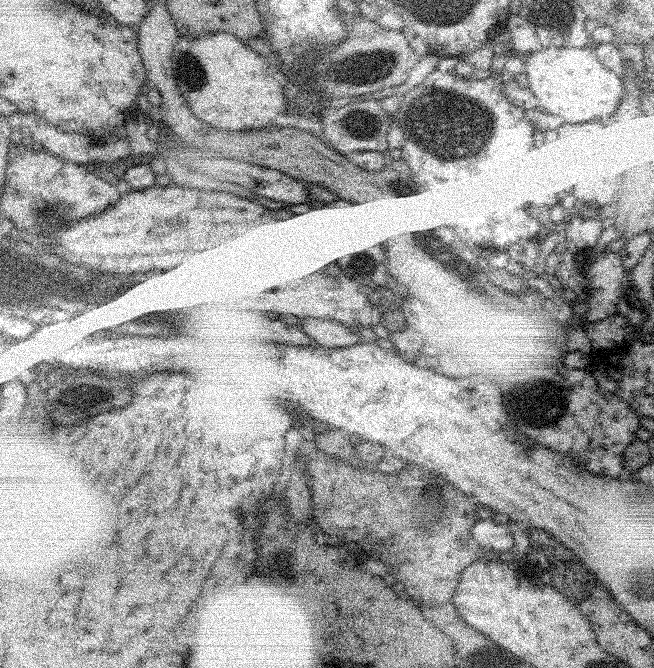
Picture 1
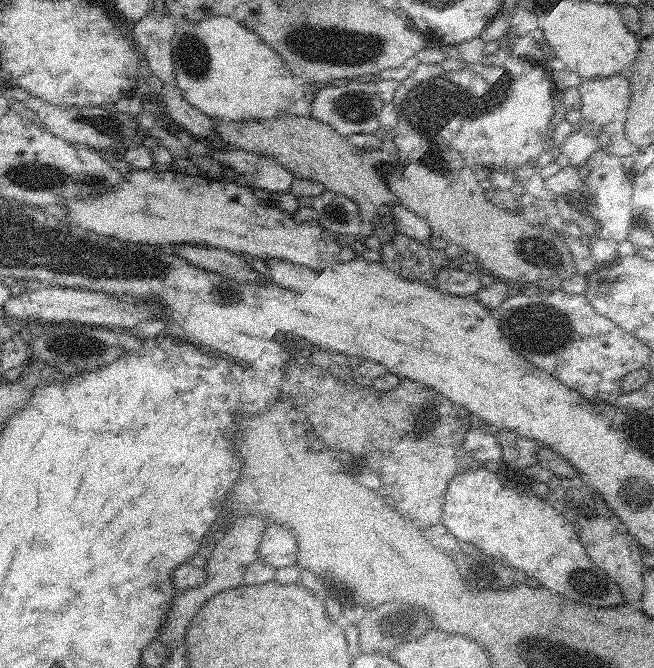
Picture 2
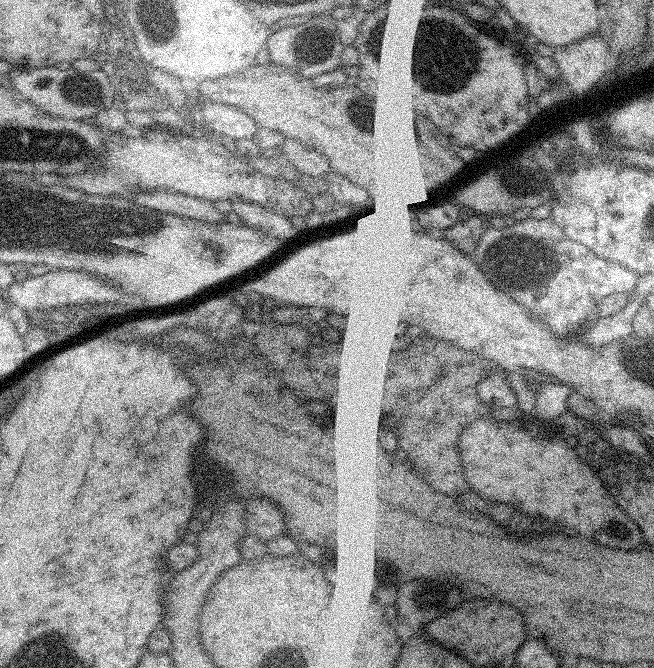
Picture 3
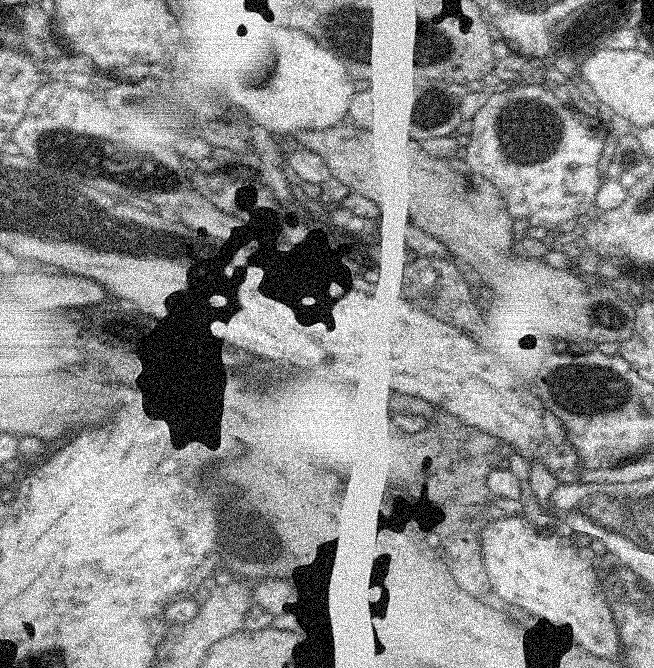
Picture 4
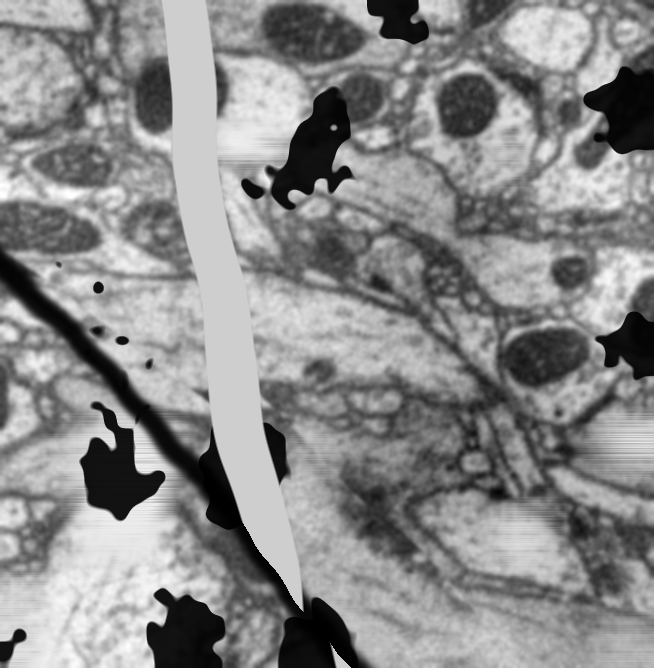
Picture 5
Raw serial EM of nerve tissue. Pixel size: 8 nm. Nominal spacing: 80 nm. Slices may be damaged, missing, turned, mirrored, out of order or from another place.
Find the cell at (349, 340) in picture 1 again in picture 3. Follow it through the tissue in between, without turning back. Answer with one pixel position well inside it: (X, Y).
(257, 218)

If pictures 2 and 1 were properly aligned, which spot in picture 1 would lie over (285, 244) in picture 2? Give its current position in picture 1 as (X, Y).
(308, 299)

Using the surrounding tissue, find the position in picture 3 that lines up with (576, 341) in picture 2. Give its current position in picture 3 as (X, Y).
(553, 266)

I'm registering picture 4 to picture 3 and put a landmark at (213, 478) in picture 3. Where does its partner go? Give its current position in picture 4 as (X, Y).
(251, 543)

